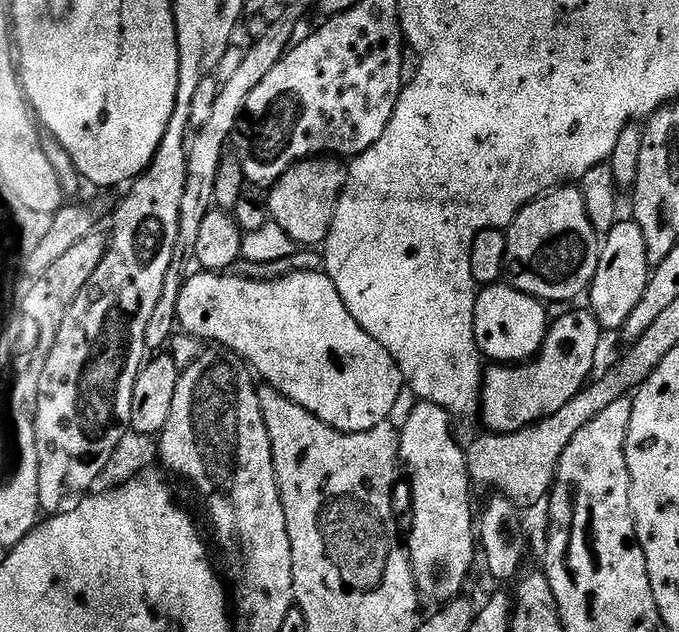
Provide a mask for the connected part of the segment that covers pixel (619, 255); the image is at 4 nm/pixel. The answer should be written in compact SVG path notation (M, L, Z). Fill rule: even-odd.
M621 219L607 229L608 236L606 232L600 245L598 270L592 279L590 311L604 330L623 329L626 318L630 318L634 306L638 306L648 285L650 265L646 254L646 238L642 238L642 230L636 225L635 219L627 219Z

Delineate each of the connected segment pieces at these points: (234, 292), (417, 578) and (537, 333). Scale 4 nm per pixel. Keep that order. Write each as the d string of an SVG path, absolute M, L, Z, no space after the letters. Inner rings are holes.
M200 270L197 273L197 276L189 275L185 279L182 290L178 294L178 304L176 306L176 318L179 327L187 335L200 342L213 340L216 346L223 346L227 351L239 356L245 364L254 369L257 377L265 376L268 379L265 381L271 387L277 388L283 396L290 398L298 406L310 410L319 420L326 422L331 428L337 428L339 432L365 432L374 426L385 423L391 417L388 415L395 410L396 403L400 400L400 391L405 391L406 388L404 376L400 373L400 367L394 362L394 358L390 358L390 354L385 348L378 342L374 342L374 338L370 338L370 334L366 334L366 330L362 330L362 326L358 326L358 322L352 317L350 310L346 310L334 282L323 271L295 272L295 270L292 270L275 278L264 279L249 278L243 274L228 276L232 274L221 274L216 270Z
M420 402L413 405L413 416L404 420L405 426L412 428L412 432L408 428L399 429L399 463L412 479L412 533L409 536L407 533L406 551L417 593L423 599L425 596L430 603L436 604L432 606L443 606L465 591L464 583L472 572L472 563L478 560L478 536L474 531L474 516L472 520L474 484L469 479L465 449L460 446L456 448L456 440L451 436L453 417L443 410L429 410Z
M507 282L481 287L474 310L474 334L481 357L492 359L504 366L527 362L540 351L544 336L550 327L550 316L544 313L545 305L535 296L519 292Z

